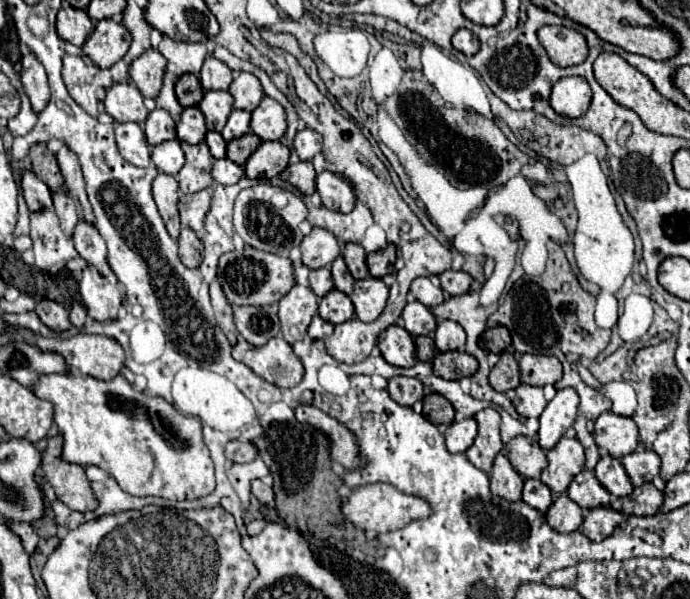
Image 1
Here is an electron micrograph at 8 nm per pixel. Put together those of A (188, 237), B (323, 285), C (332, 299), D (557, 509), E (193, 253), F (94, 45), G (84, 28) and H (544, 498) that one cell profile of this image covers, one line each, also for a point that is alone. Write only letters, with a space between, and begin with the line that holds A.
A E
B
C
D
F
G
H

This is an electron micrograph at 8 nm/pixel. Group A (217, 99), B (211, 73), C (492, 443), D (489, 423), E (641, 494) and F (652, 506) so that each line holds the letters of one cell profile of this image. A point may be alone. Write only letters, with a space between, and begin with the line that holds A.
A
B
C D
E F

